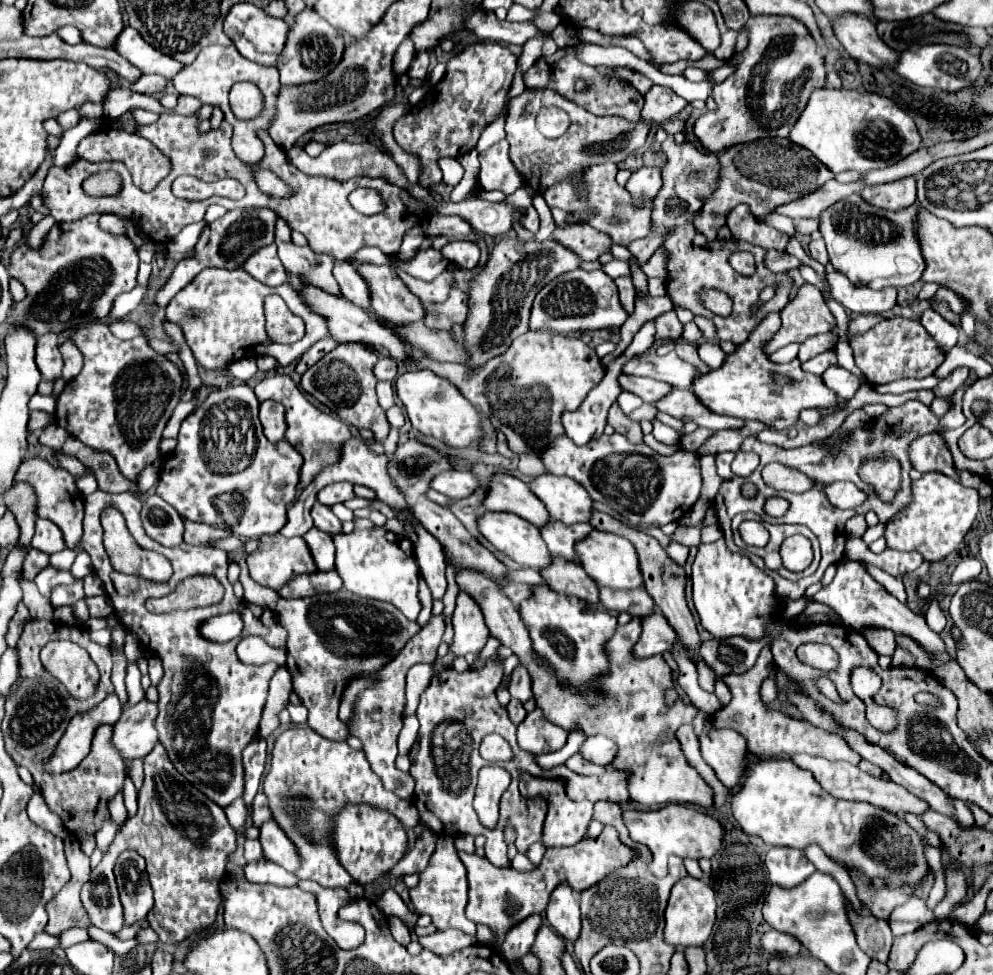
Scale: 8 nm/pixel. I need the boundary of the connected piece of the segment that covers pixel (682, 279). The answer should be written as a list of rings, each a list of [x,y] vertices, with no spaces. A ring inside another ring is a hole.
[[[693,222],[683,226],[683,228],[675,228],[665,244],[663,244],[669,252],[671,252],[671,258],[669,258],[669,264],[667,264],[667,270],[669,270],[669,286],[667,286],[667,294],[669,298],[683,306],[683,308],[689,308],[693,314],[701,314],[709,320],[713,320],[713,324],[717,326],[717,336],[719,340],[731,340],[733,344],[741,344],[747,340],[751,328],[755,328],[755,324],[759,324],[759,320],[771,312],[780,313],[787,302],[789,302],[789,288],[791,288],[791,280],[785,276],[785,274],[773,274],[769,272],[765,266],[763,266],[763,254],[765,250],[759,248],[759,246],[753,246],[753,244],[747,244],[747,242],[741,242],[741,240],[715,240],[715,242],[707,242],[703,238],[701,232],[695,230]],[[733,252],[751,252],[755,256],[755,274],[753,276],[741,276],[737,274],[731,264],[729,264],[729,256]],[[767,284],[779,284],[779,292],[775,294],[774,298],[767,303],[760,304],[757,312],[752,312],[751,308],[759,302],[759,292],[767,286]],[[709,288],[715,288],[719,292],[725,292],[731,302],[733,302],[733,310],[727,318],[719,316],[719,314],[713,314],[711,310],[707,310],[701,302],[701,290],[709,290]]]

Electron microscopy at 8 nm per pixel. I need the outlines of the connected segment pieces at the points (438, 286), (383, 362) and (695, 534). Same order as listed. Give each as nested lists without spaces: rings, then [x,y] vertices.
[[[397,270],[397,274],[407,284],[409,292],[415,294],[423,304],[439,304],[439,302],[447,300],[447,296],[449,296],[451,280],[453,280],[451,270],[445,270],[445,274],[437,276],[437,280],[433,280],[433,282],[423,282],[423,280],[411,278],[409,274],[403,274],[401,270]]]
[[[390,357],[381,358],[373,367],[373,373],[379,381],[393,381],[397,375],[397,363]]]
[[[677,526],[671,540],[685,546],[699,546],[699,526]]]

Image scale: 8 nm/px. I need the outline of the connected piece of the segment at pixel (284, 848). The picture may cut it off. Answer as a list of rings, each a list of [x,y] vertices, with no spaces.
[[[267,820],[259,826],[259,832],[263,856],[289,872],[295,872],[295,868],[299,868],[299,856],[295,856],[295,846],[291,846],[291,840],[287,840],[281,828],[273,820]]]

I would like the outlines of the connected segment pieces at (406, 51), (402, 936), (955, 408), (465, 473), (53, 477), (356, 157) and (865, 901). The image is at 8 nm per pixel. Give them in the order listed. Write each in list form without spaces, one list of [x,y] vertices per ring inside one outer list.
[[[411,36],[401,44],[401,50],[397,50],[395,54],[395,74],[401,76],[407,72],[407,68],[411,66],[413,62],[413,56],[415,56],[415,48],[413,48],[413,42],[411,42]]]
[[[389,918],[389,930],[391,930],[393,938],[395,938],[401,946],[407,946],[407,944],[411,942],[409,930],[407,930],[407,926],[405,926],[399,918]]]
[[[959,388],[952,396],[952,406],[941,418],[941,425],[951,427],[952,429],[962,426],[966,418],[962,413],[962,397],[965,388]]]
[[[451,470],[435,476],[431,480],[431,488],[453,500],[461,500],[477,488],[477,480],[469,470]]]
[[[33,458],[21,463],[15,475],[14,481],[23,481],[29,484],[37,496],[37,514],[43,518],[49,518],[55,522],[65,538],[65,544],[73,548],[79,538],[81,538],[81,520],[83,520],[83,496],[75,488],[75,480],[67,470],[53,468],[53,466],[44,459]]]
[[[335,142],[325,152],[321,152],[321,156],[317,156],[317,158],[309,158],[303,148],[293,146],[287,152],[287,156],[289,156],[293,166],[297,166],[299,170],[303,170],[305,174],[311,174],[311,176],[331,176],[331,178],[337,178],[337,180],[349,180],[353,176],[369,176],[369,178],[385,176],[391,184],[397,184],[397,186],[407,184],[403,172],[397,168],[393,158],[381,154],[369,142]]]
[[[847,868],[851,880],[855,882],[857,898],[861,900],[863,908],[873,914],[875,918],[889,920],[891,912],[897,906],[903,906],[907,900],[913,898],[917,886],[913,884],[901,884],[901,886],[889,886],[887,880],[883,878],[869,878],[861,868]]]

